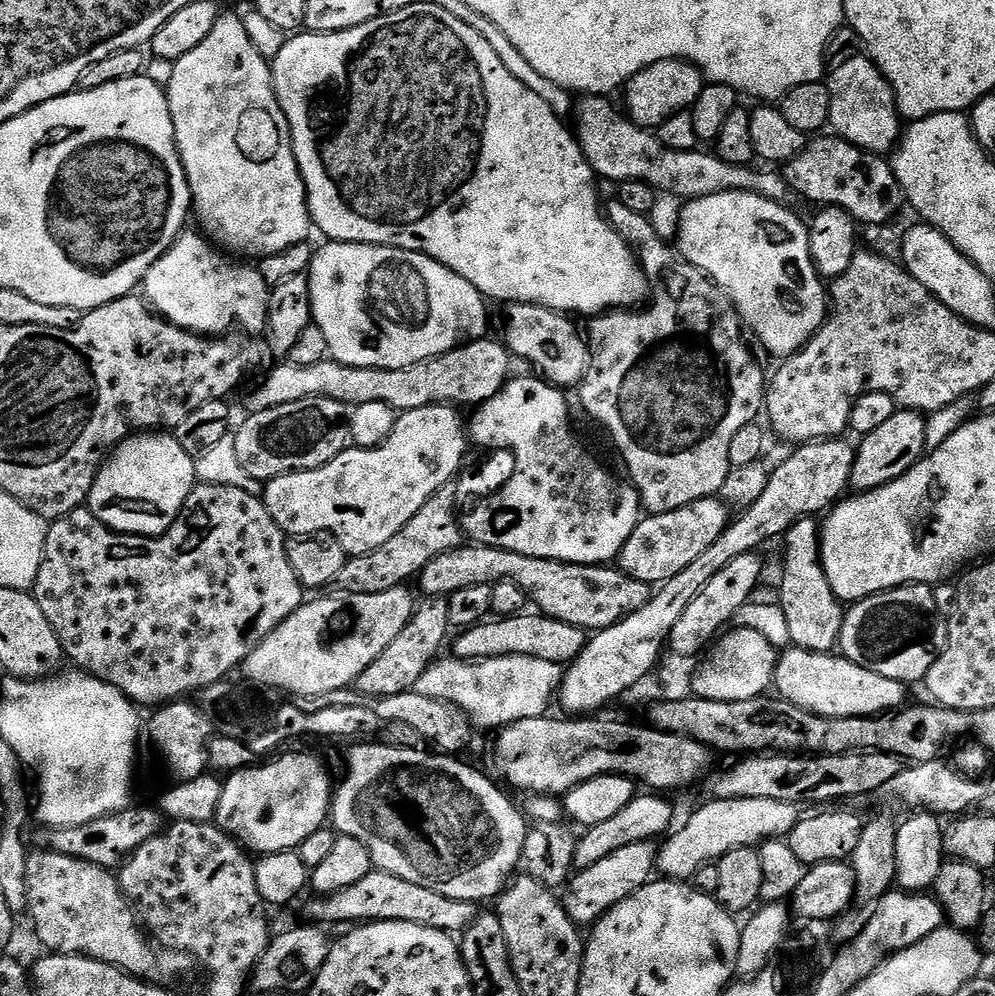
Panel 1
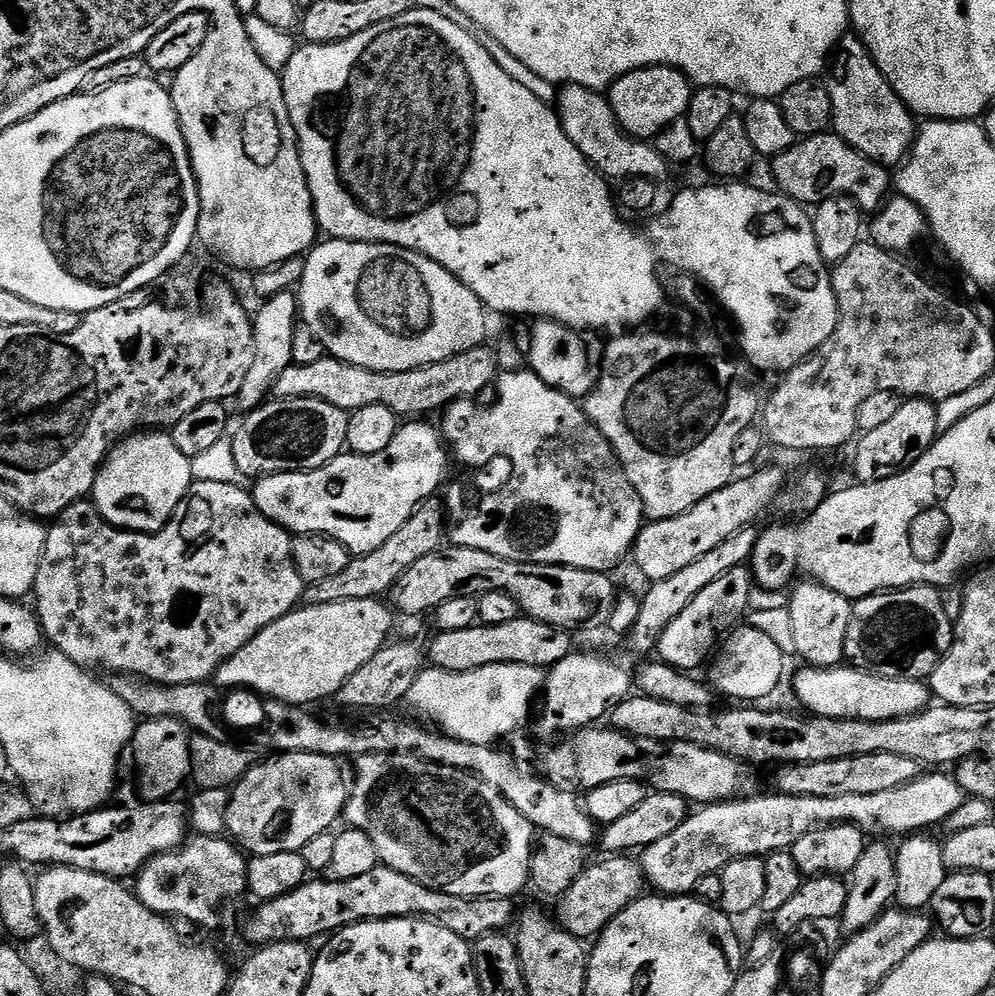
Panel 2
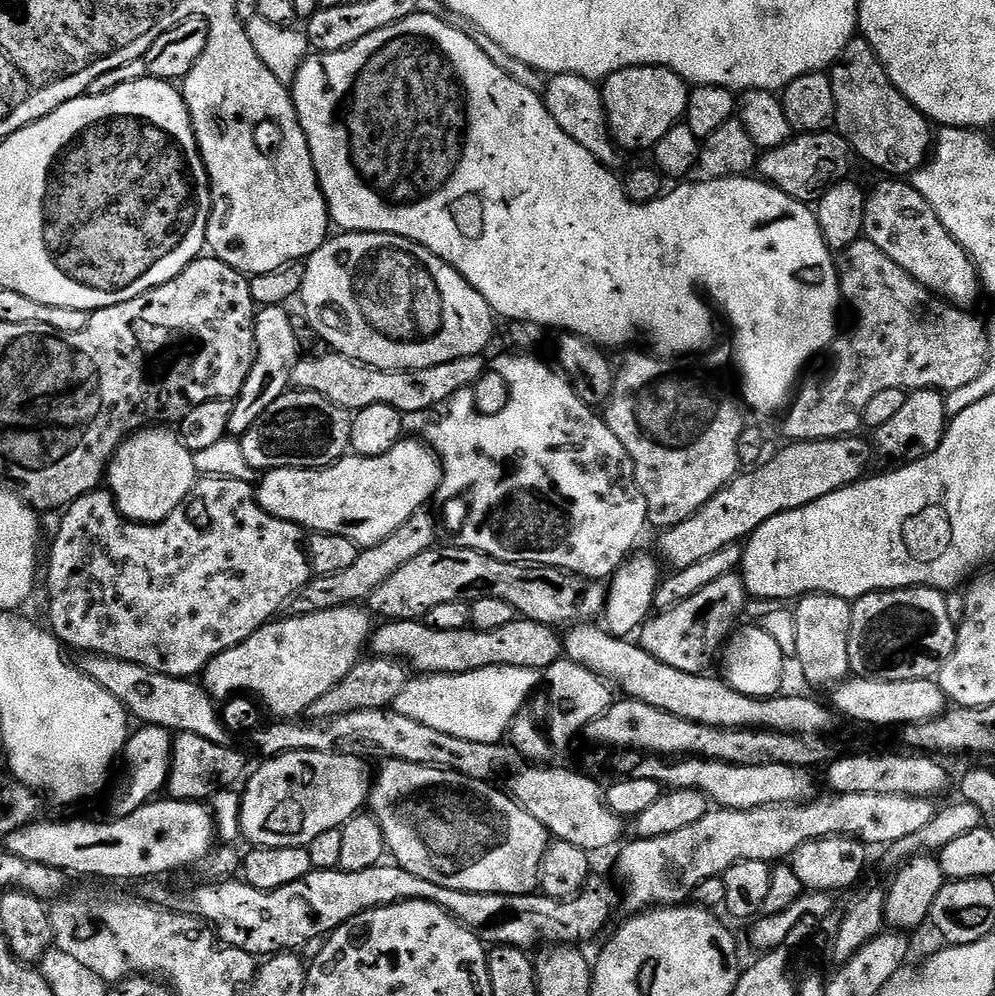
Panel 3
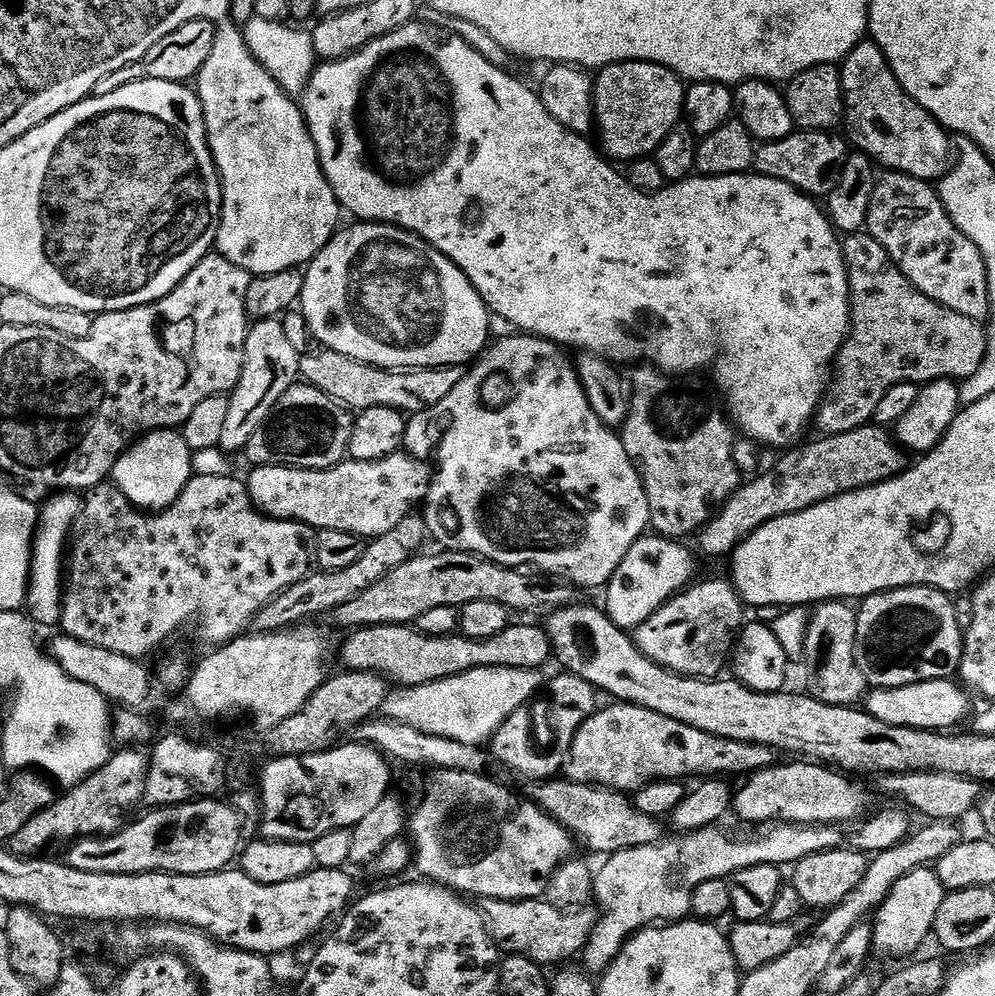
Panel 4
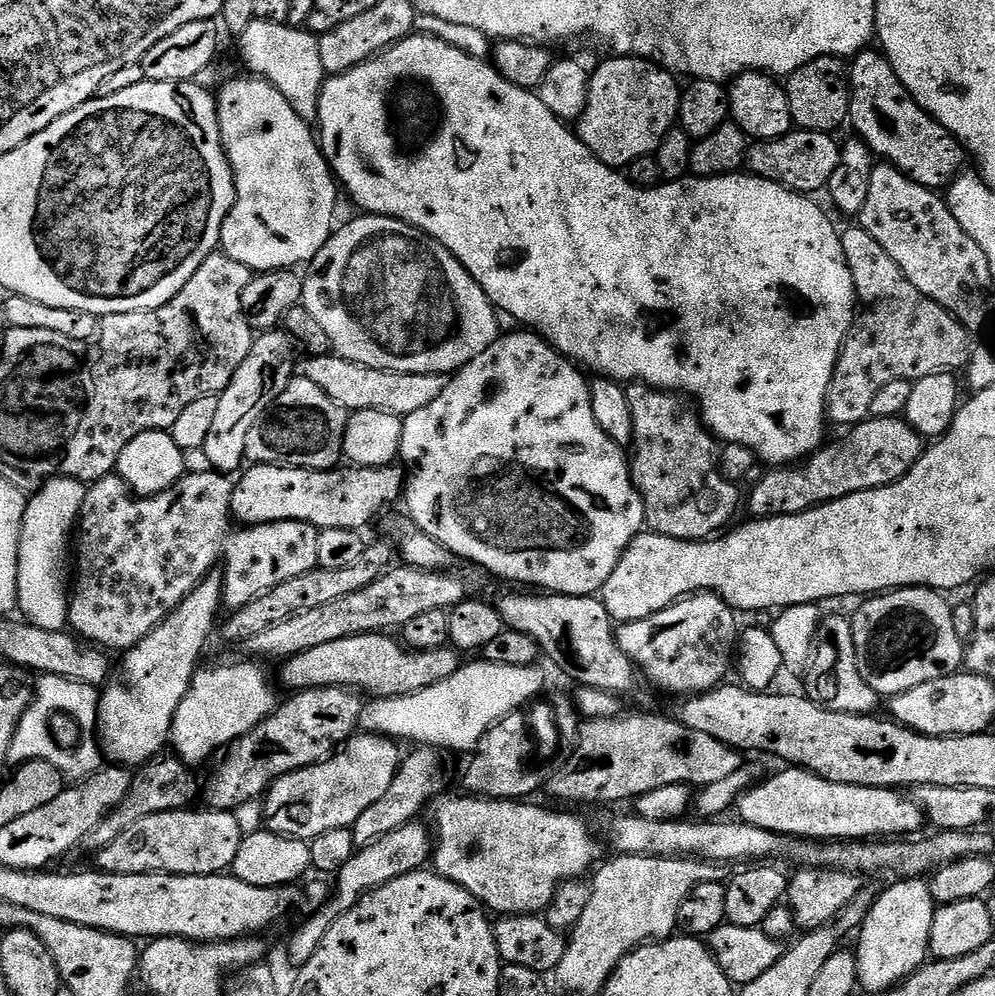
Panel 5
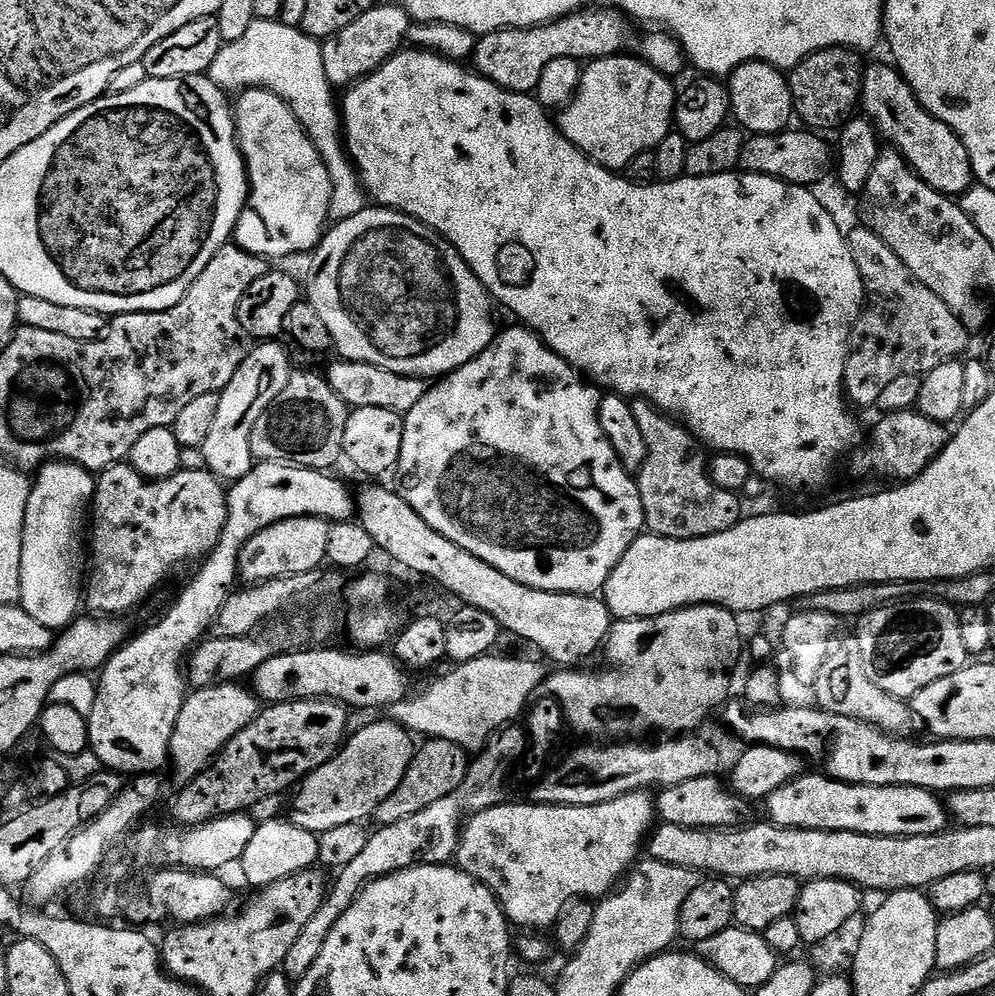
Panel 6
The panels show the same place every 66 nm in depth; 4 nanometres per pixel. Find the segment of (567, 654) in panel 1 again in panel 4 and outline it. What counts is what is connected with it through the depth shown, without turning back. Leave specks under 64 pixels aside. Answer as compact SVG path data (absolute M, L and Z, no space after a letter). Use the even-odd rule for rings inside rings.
M509 623L502 634L494 638L466 638L451 636L427 636L416 627L407 624L366 626L349 631L340 648L340 660L349 672L373 672L384 677L389 685L413 688L442 678L454 678L479 668L517 668L518 670L543 669L547 660L553 659L552 640L543 627L536 624Z

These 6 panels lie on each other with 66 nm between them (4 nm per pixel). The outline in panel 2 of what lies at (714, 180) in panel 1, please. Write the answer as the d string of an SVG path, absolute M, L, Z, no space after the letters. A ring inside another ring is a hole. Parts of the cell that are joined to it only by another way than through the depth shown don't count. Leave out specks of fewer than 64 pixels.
M565 84L559 89L554 107L562 122L562 130L566 130L566 138L570 138L570 142L582 150L582 154L599 170L601 176L616 182L630 178L650 178L660 182L670 171L668 161L658 154L655 143L626 135L604 92L595 92L577 84Z

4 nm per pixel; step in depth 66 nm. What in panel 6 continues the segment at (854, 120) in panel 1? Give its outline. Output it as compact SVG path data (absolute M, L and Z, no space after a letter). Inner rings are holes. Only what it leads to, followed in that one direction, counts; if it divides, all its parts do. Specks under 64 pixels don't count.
M869 63L864 69L858 101L859 107L861 109L864 107L863 115L876 127L881 141L887 142L894 146L897 152L901 152L913 172L917 176L921 176L935 192L940 192L949 198L963 196L969 188L973 187L974 177L970 154L966 150L966 146L962 146L962 138L958 138L958 134L954 134L954 130L950 130L950 126L946 126L946 122L931 116L920 105L918 98L912 92L911 86L904 81L899 71L891 63L888 64Z

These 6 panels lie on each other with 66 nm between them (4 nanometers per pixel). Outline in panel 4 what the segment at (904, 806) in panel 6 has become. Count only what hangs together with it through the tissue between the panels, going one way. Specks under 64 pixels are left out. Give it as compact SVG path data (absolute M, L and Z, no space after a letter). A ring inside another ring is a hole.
M777 762L770 768L763 768L760 772L751 773L743 781L744 784L730 800L730 808L737 812L742 819L752 826L767 826L773 822L781 824L846 824L853 819L859 819L868 806L868 792L858 788L847 775L833 770L819 762L792 762L783 764Z

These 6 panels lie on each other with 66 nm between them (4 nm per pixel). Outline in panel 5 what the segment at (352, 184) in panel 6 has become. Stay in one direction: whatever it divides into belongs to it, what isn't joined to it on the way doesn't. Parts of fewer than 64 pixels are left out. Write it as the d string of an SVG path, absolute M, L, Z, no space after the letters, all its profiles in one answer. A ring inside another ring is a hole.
M255 20L238 37L238 44L240 56L248 67L245 69L259 79L269 80L284 95L286 102L290 102L290 106L298 110L303 120L315 121L318 98L326 79L317 37L304 28Z

